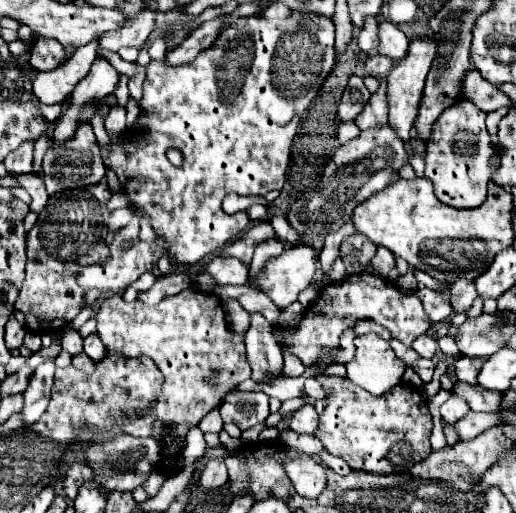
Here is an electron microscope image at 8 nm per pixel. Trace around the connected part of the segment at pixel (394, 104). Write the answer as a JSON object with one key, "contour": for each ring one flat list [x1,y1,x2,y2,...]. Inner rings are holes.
{"contour":[[417,39,411,41,409,45,409,53,405,59,401,59,399,63,393,65,389,77,387,77,387,101,389,101,389,127,393,127,393,131,407,141,409,139,409,129,413,127,413,121,419,113,419,103,421,103,421,93,425,87,425,77,431,69,431,63,435,59,435,41,433,39]]}

